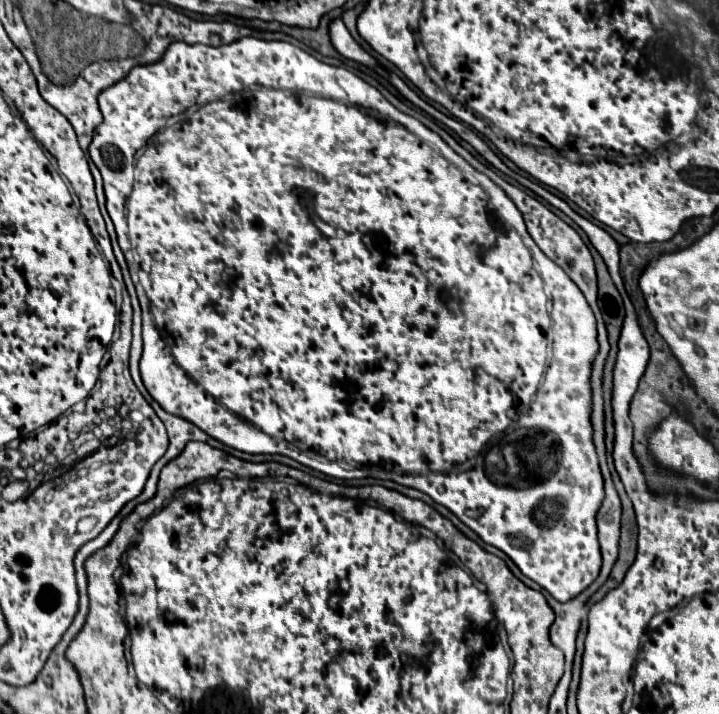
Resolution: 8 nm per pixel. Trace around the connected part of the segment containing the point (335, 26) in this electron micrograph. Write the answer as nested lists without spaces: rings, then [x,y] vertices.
[[[337,18],[337,20],[333,20],[333,22],[329,24],[329,38],[331,38],[331,44],[335,46],[335,50],[337,50],[341,56],[345,56],[345,58],[349,58],[349,60],[355,60],[355,62],[359,62],[359,64],[365,64],[365,66],[369,66],[369,64],[375,62],[373,56],[367,54],[367,52],[353,40],[353,36],[351,36],[349,30],[345,28],[343,20]]]

